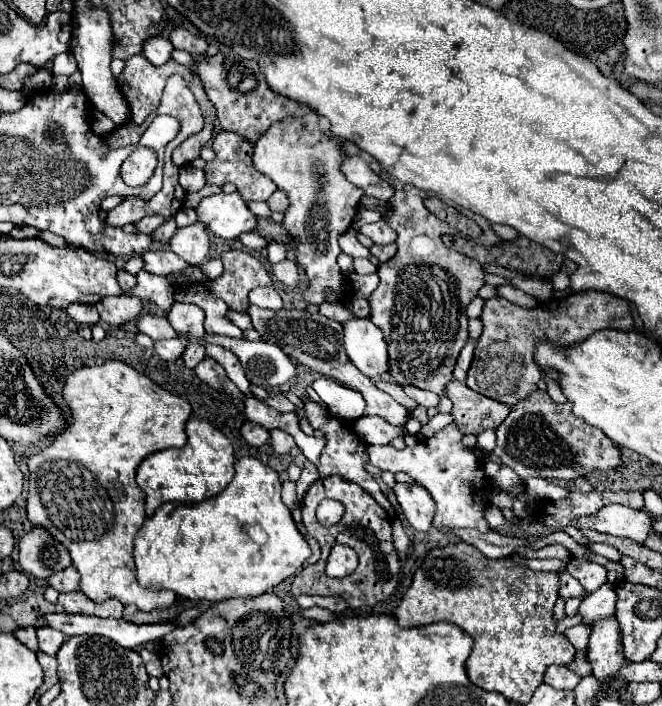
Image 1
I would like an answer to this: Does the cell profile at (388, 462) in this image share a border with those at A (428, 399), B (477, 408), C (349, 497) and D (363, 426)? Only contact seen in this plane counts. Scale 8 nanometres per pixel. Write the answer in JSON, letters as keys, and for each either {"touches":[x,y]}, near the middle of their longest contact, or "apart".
{"A":"apart","B":{"touches":[459,427]},"C":"apart","D":{"touches":[378,444]}}

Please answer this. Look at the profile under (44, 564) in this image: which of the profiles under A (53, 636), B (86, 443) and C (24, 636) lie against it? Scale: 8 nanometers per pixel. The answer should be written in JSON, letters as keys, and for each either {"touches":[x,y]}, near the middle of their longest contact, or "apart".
{"A":"apart","B":{"touches":[55,539]},"C":"apart"}

